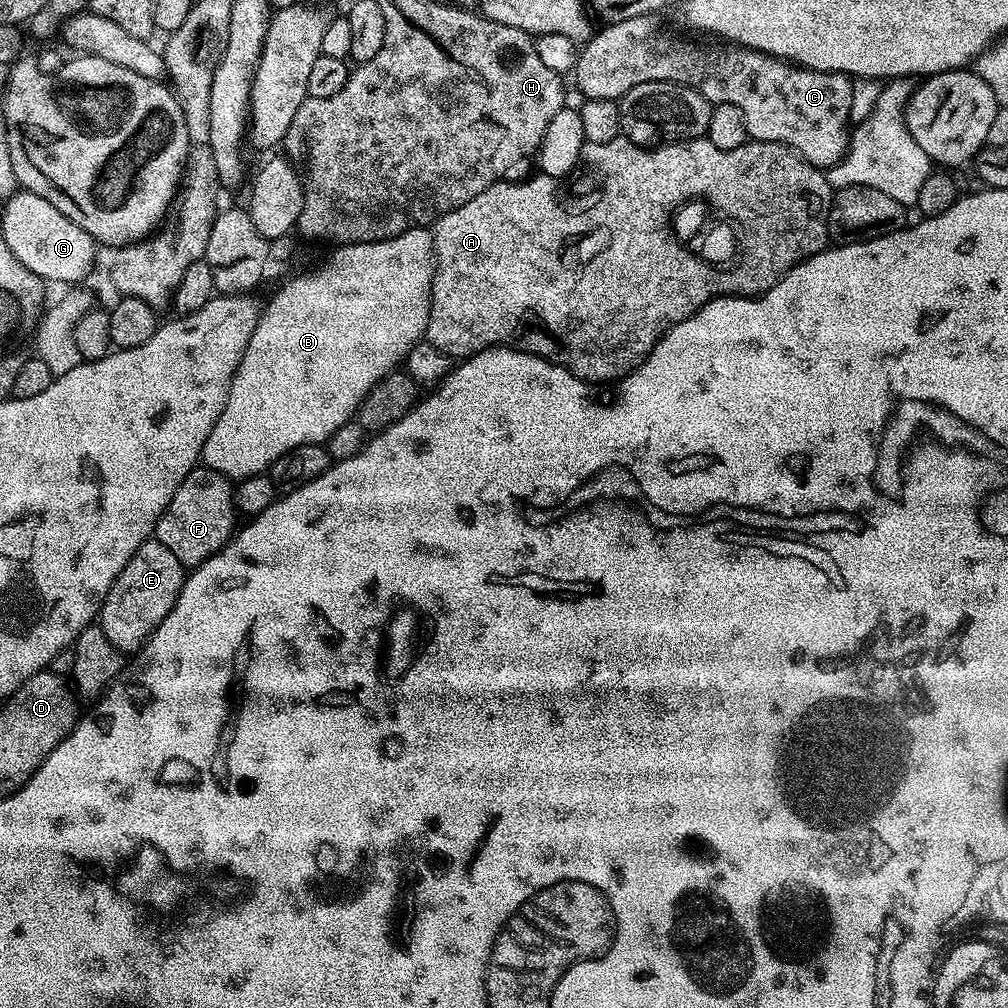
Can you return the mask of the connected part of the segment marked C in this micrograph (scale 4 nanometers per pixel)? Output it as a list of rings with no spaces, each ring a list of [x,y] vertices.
[[[659,15],[626,18],[617,24],[604,24],[601,32],[599,29],[588,39],[587,44],[579,49],[574,69],[576,84],[584,100],[619,101],[620,97],[642,82],[665,80],[685,84],[695,92],[700,92],[711,105],[738,106],[738,110],[742,110],[742,118],[746,118],[746,130],[751,139],[785,144],[815,168],[827,170],[848,153],[852,80],[843,72],[819,72],[802,68],[799,64],[720,38],[691,40],[688,36],[671,32],[660,20],[663,19]]]

